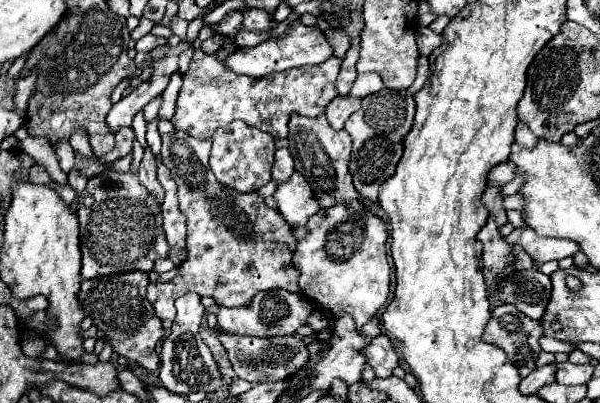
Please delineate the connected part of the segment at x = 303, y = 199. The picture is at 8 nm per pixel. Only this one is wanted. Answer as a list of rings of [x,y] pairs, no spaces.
[[[294,172],[288,182],[278,184],[274,200],[278,202],[278,210],[290,226],[304,226],[308,218],[320,210],[314,192],[298,172]]]

